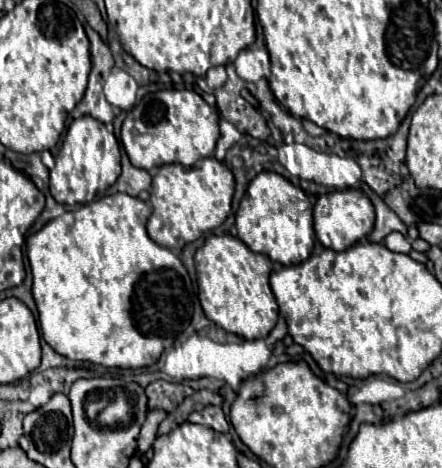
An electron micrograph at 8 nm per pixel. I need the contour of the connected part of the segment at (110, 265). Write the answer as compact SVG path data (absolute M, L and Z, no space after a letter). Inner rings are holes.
M117 192L49 220L39 232L26 238L41 337L55 352L107 368L143 368L155 364L163 350L173 346L175 338L189 326L195 304L191 278L169 248L149 238L145 230L149 216L151 206L147 202Z

